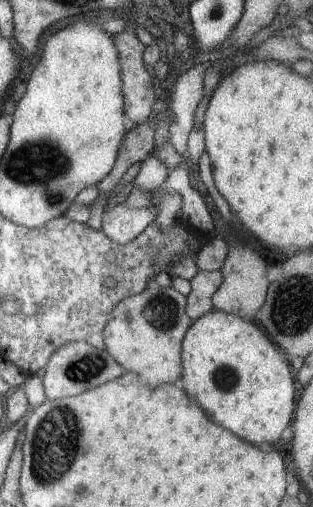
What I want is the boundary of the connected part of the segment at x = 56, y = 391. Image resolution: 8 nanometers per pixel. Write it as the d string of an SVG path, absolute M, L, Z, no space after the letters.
M82 341L62 344L50 354L43 367L44 375L40 378L40 382L42 382L44 396L48 400L74 396L74 394L90 390L94 386L100 386L106 380L118 378L124 372L122 366L118 366L114 359L107 354L106 349L97 349Z

